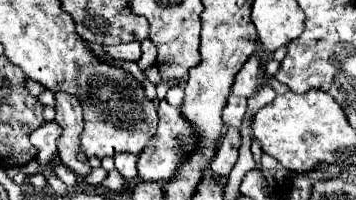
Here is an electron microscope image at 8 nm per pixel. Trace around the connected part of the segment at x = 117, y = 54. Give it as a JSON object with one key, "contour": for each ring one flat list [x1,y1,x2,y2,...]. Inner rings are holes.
{"contour":[[128,42,122,46,104,46,104,52,112,60,120,60,120,62,138,62,138,58,142,54,138,42]]}

